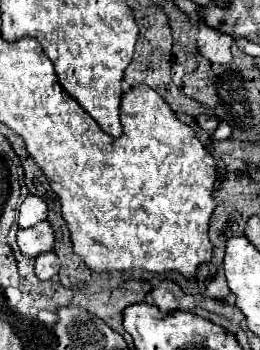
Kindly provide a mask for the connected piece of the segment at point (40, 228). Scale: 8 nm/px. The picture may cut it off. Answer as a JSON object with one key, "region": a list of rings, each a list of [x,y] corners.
{"region":[[[48,220],[38,222],[32,228],[18,230],[18,246],[20,252],[28,258],[36,258],[54,248],[54,230]]]}

